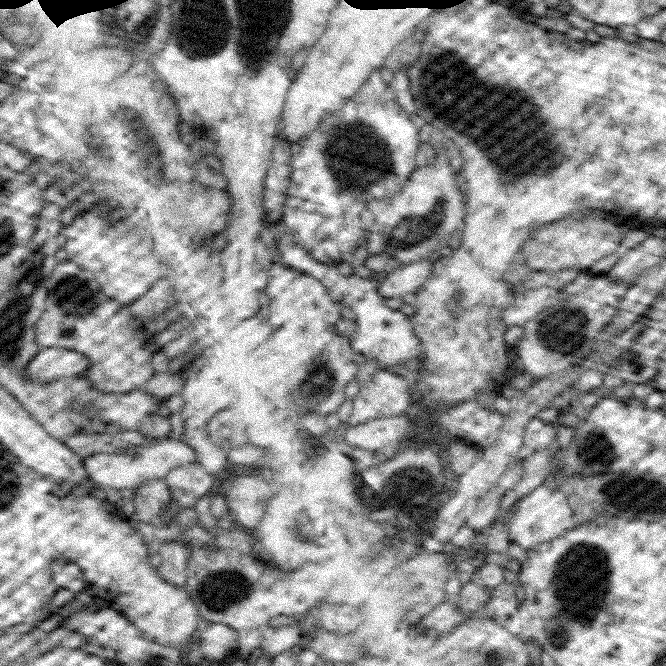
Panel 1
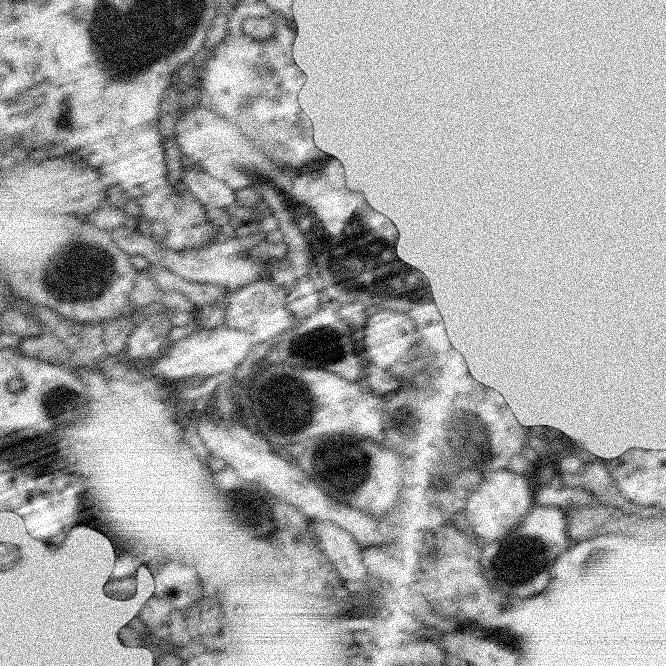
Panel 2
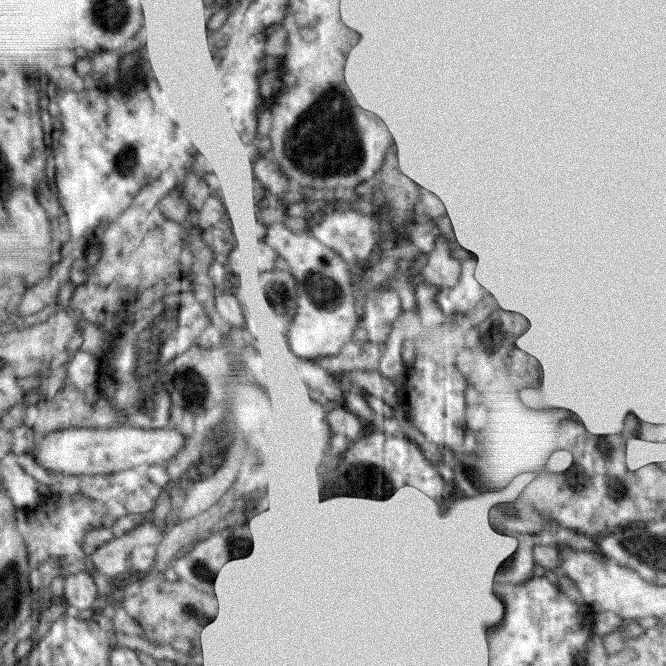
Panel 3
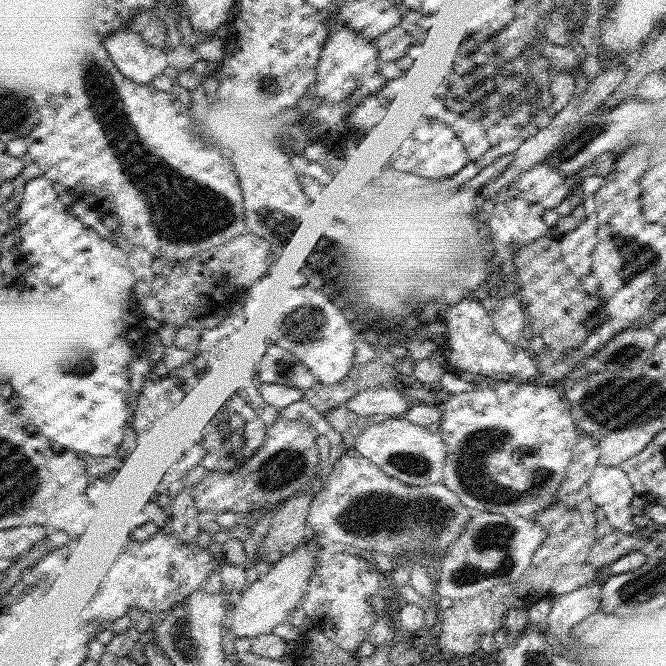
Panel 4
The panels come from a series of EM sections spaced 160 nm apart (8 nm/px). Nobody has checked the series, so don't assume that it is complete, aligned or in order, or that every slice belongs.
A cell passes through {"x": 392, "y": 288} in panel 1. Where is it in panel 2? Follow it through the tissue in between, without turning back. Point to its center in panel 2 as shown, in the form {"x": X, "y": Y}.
{"x": 210, "y": 192}

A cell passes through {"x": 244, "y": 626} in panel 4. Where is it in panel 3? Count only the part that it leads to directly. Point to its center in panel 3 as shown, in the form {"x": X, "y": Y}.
{"x": 84, "y": 451}

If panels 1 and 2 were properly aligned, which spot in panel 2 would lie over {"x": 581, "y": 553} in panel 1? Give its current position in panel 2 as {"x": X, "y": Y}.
{"x": 89, "y": 490}

